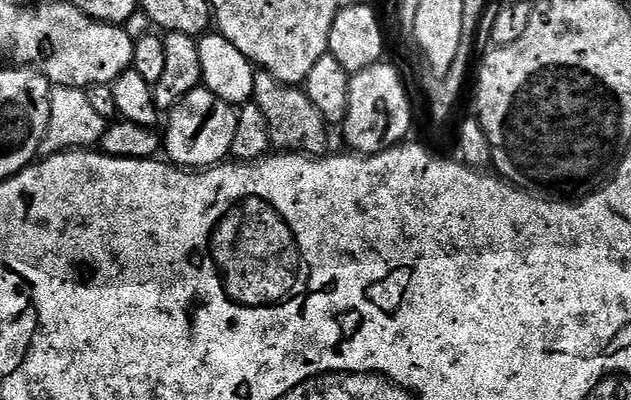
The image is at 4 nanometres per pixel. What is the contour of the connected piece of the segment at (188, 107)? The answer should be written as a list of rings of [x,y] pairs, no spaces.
[[[201,87],[190,91],[190,95],[186,95],[186,99],[178,102],[166,117],[168,130],[162,133],[162,149],[164,153],[168,152],[167,160],[171,164],[189,171],[203,171],[214,165],[227,162],[234,147],[234,131],[238,128],[236,114],[237,110],[234,106],[218,99],[218,95],[214,95],[208,89]]]

